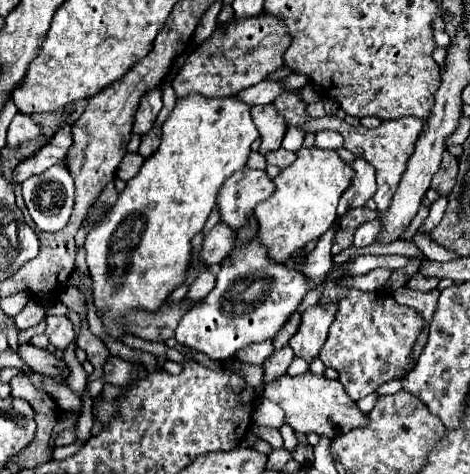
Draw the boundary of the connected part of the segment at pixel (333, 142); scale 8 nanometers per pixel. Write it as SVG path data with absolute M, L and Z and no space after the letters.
M332 130L318 132L316 140L314 140L314 146L318 146L318 148L340 148L342 146L342 136L338 132L332 132Z

